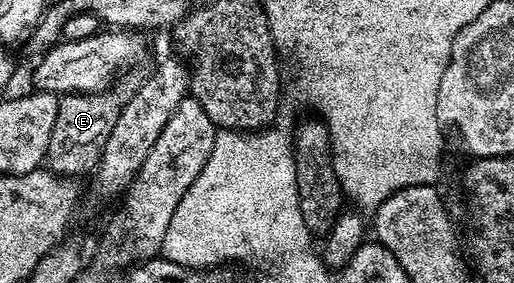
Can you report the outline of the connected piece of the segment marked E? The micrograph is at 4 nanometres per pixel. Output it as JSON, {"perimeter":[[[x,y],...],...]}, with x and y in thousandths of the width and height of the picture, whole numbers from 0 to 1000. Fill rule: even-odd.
{"perimeter":[[[218,318],[126,332],[115,353],[111,413],[105,449],[97,456],[88,548],[95,594],[109,615],[140,625],[163,608],[171,590],[181,594],[193,572],[196,509],[222,438],[237,367],[237,336]]]}

